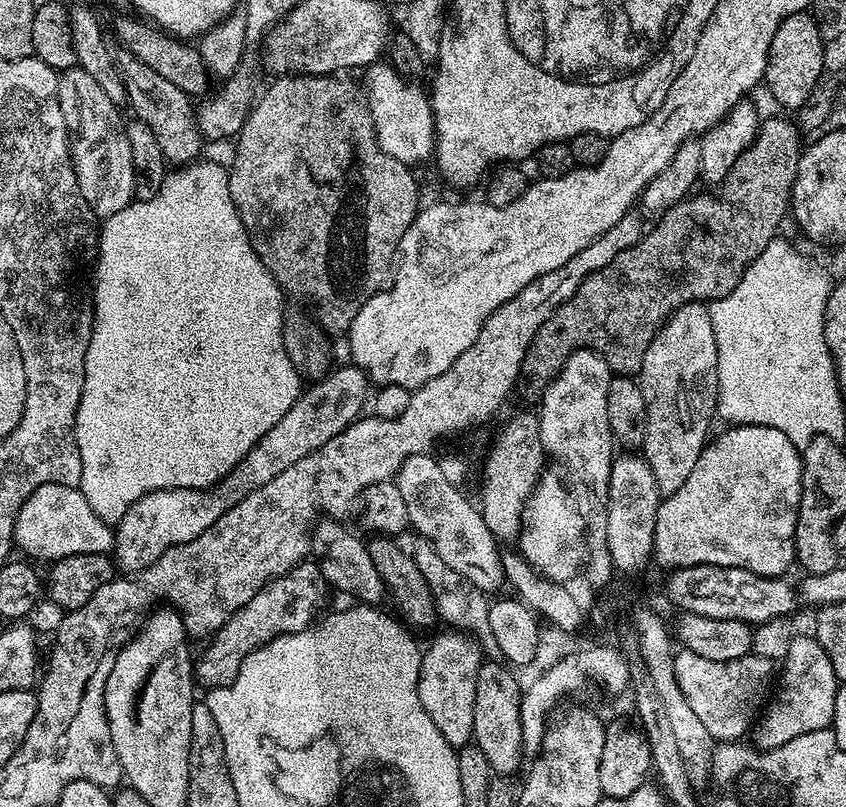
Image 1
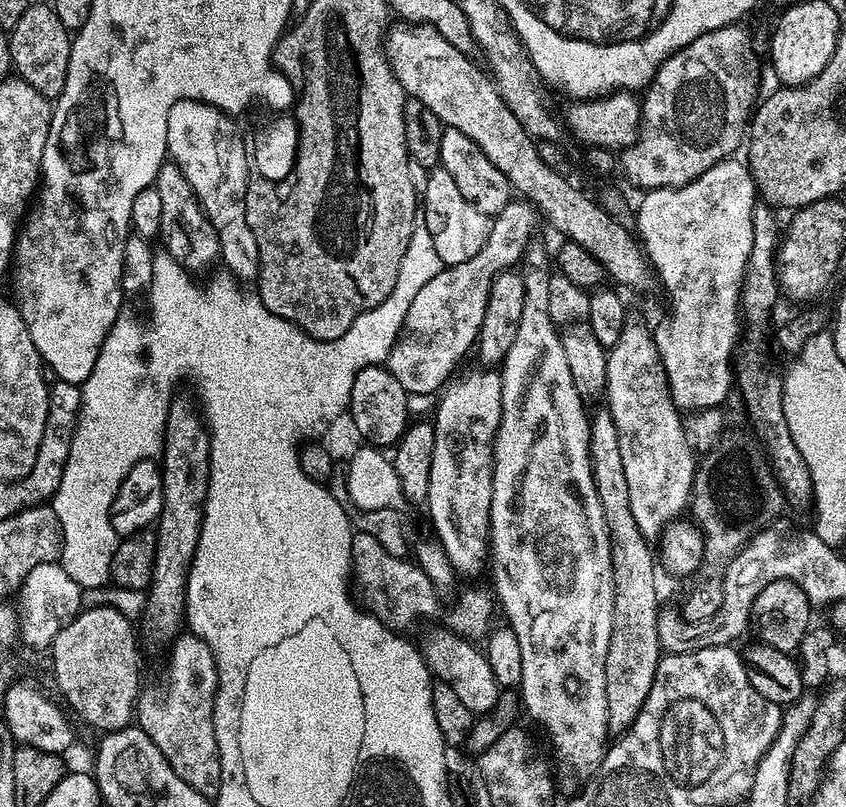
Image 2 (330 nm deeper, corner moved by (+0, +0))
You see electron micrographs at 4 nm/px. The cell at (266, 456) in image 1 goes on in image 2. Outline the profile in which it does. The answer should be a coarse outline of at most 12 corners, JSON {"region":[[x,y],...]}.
{"region":[[513,199],[488,244],[418,290],[386,361],[413,397],[480,339],[492,279],[538,212]]}

